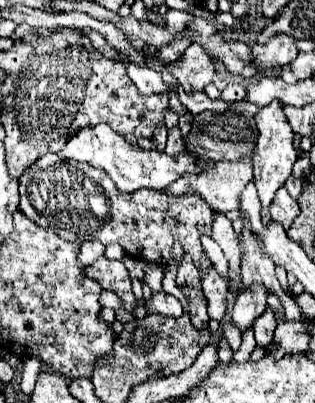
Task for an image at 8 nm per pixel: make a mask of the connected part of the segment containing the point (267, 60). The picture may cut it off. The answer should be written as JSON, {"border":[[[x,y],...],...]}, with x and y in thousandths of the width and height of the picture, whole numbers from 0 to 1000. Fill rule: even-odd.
{"border":[[[876,84],[851,109],[825,114],[813,104],[794,104],[800,119],[800,139],[806,149],[825,159],[825,169],[844,179],[863,164],[902,164],[921,159],[940,139],[946,139],[946,119],[940,119],[940,94],[921,84]]]}

